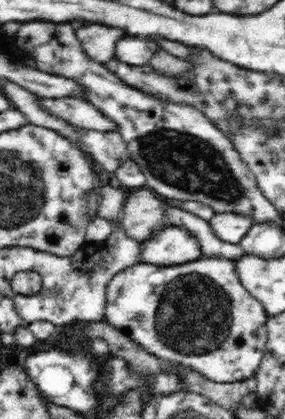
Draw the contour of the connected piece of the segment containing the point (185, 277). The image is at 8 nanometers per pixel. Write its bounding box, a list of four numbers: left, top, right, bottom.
[104,255,269,384]

